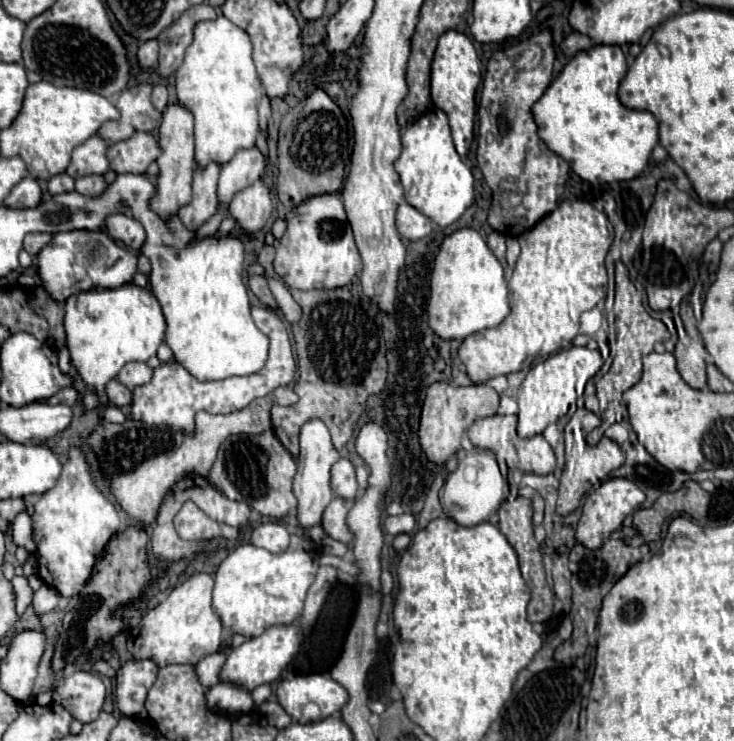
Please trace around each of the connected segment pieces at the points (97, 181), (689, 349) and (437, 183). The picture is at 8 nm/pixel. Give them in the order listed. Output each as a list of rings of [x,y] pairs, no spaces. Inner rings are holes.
[[[90,175],[90,177],[80,177],[76,179],[76,193],[88,195],[88,197],[98,197],[106,189],[106,181],[102,175]]]
[[[680,339],[674,357],[678,361],[678,373],[694,389],[706,389],[706,349],[700,339]]]
[[[440,109],[428,111],[414,125],[402,131],[402,153],[394,163],[404,185],[404,197],[414,209],[426,213],[440,227],[458,221],[474,201],[474,177],[454,149],[446,113]]]

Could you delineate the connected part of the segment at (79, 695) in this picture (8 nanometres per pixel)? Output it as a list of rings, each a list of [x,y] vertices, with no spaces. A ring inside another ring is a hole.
[[[74,671],[54,687],[52,699],[68,709],[80,723],[92,723],[102,711],[106,687],[94,673]]]

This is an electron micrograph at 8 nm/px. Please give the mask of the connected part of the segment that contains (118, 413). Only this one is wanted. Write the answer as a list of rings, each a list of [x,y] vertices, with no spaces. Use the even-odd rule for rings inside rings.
[[[103,406],[104,417],[103,419],[112,423],[123,423],[126,420],[126,416],[119,407],[116,406]]]

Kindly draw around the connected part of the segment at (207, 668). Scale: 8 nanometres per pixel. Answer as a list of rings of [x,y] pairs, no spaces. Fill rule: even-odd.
[[[212,653],[208,655],[206,659],[202,659],[200,663],[194,665],[194,671],[196,671],[196,677],[198,681],[204,685],[204,687],[210,687],[210,685],[216,685],[220,683],[218,675],[220,675],[220,669],[226,661],[226,655],[228,653]]]

